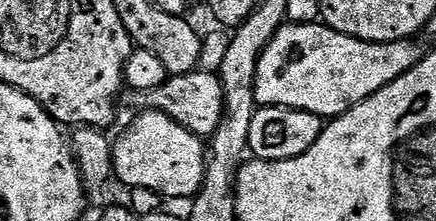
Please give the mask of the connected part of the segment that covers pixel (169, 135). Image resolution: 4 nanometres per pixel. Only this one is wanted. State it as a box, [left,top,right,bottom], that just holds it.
[113,109,208,200]

